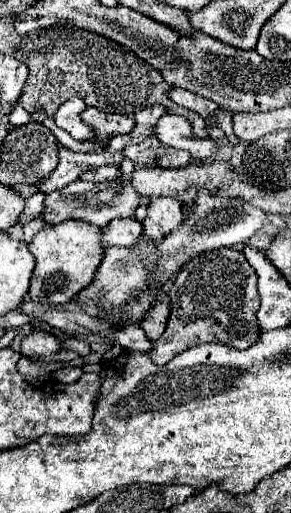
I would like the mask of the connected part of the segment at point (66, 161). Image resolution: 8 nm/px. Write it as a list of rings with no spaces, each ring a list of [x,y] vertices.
[[[59,145],[59,165],[57,169],[39,181],[39,191],[51,193],[55,189],[61,189],[69,185],[71,181],[77,181],[83,173],[91,169],[99,169],[105,165],[117,165],[123,159],[123,155],[117,153],[73,153]]]

